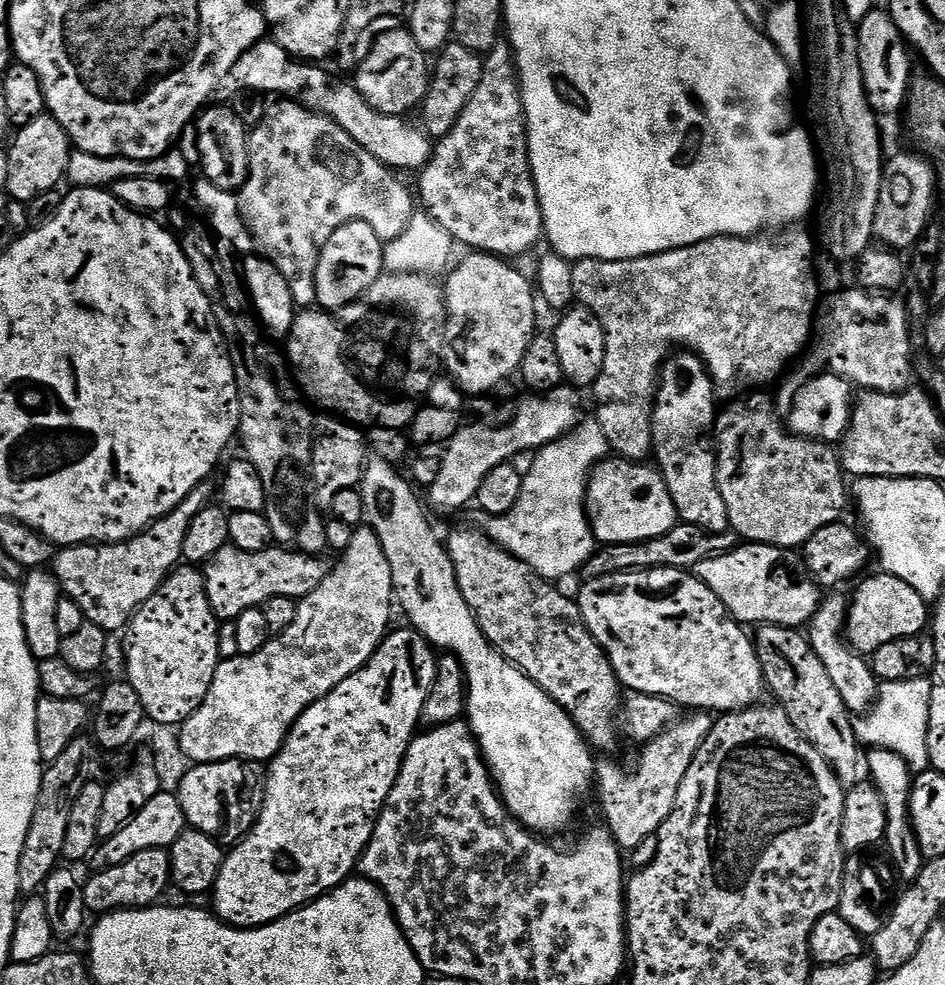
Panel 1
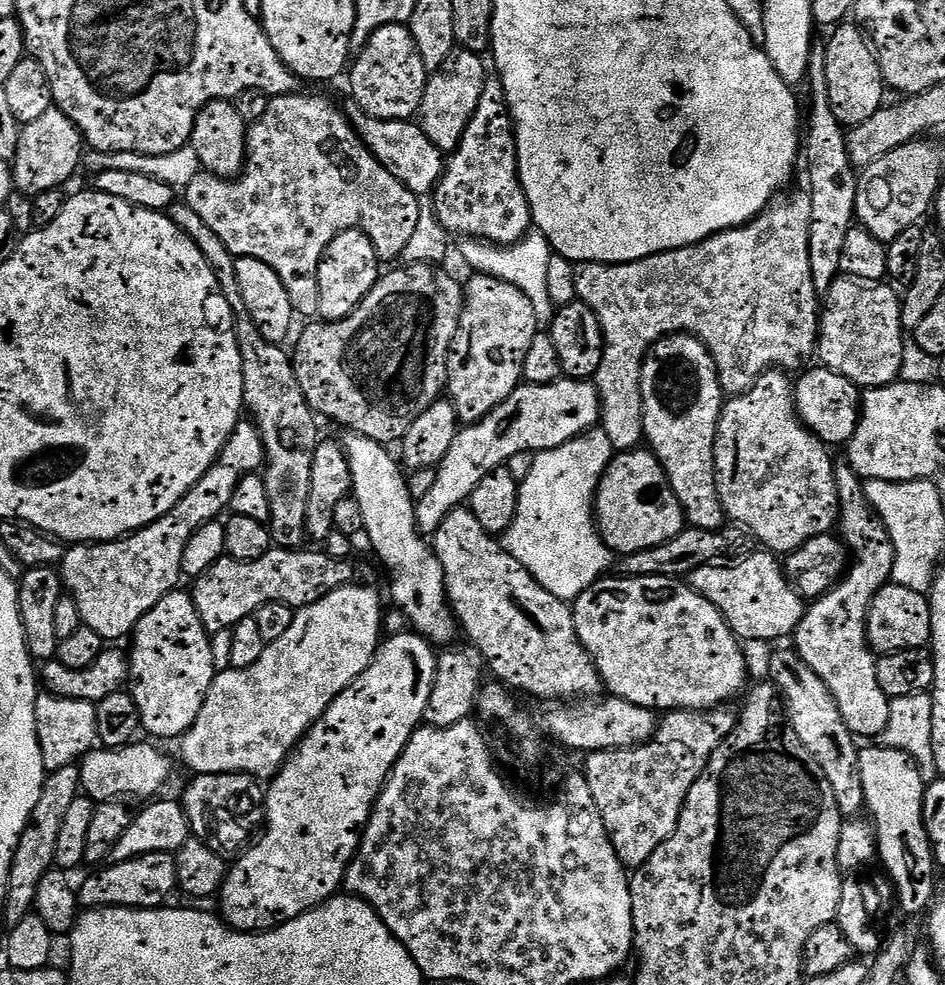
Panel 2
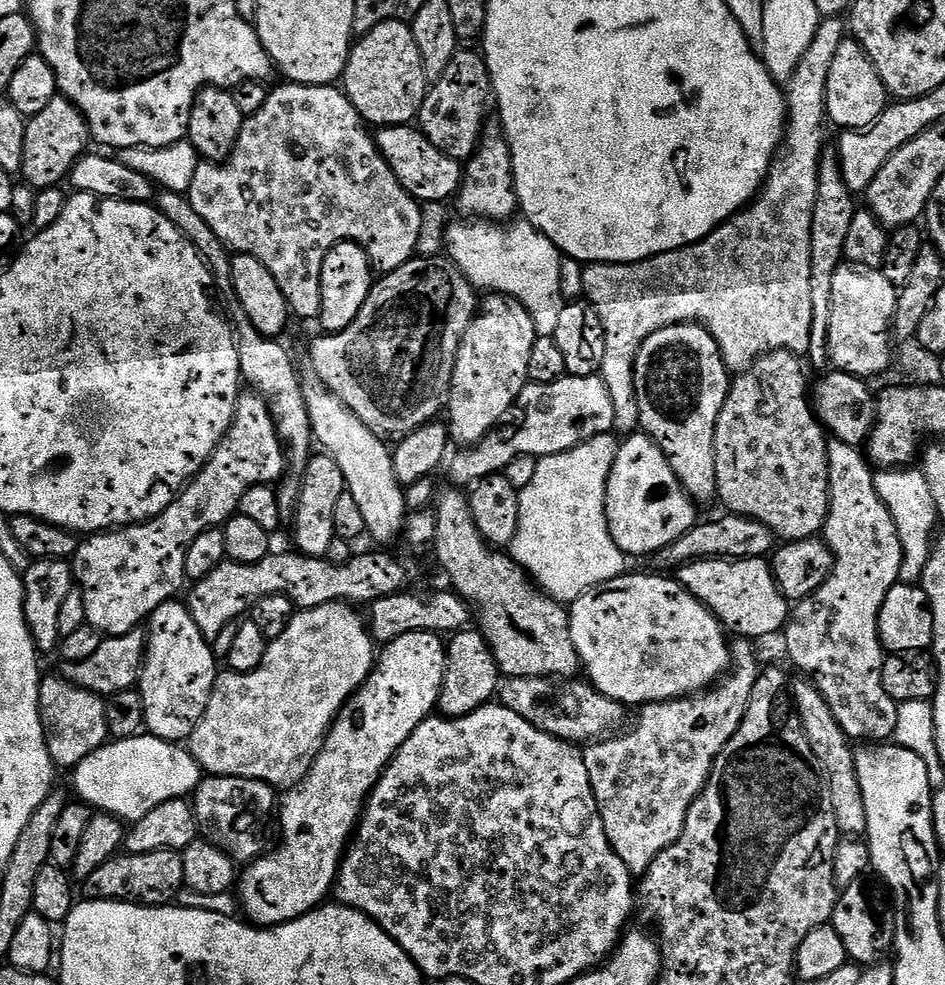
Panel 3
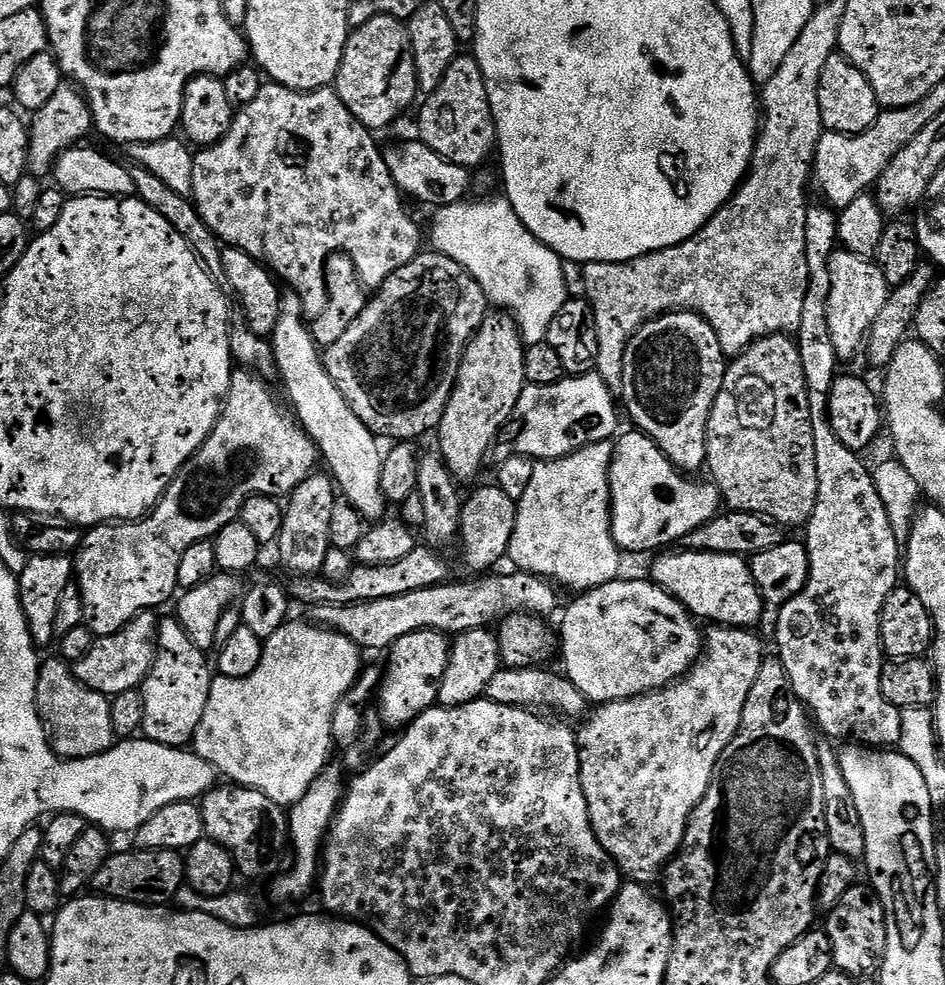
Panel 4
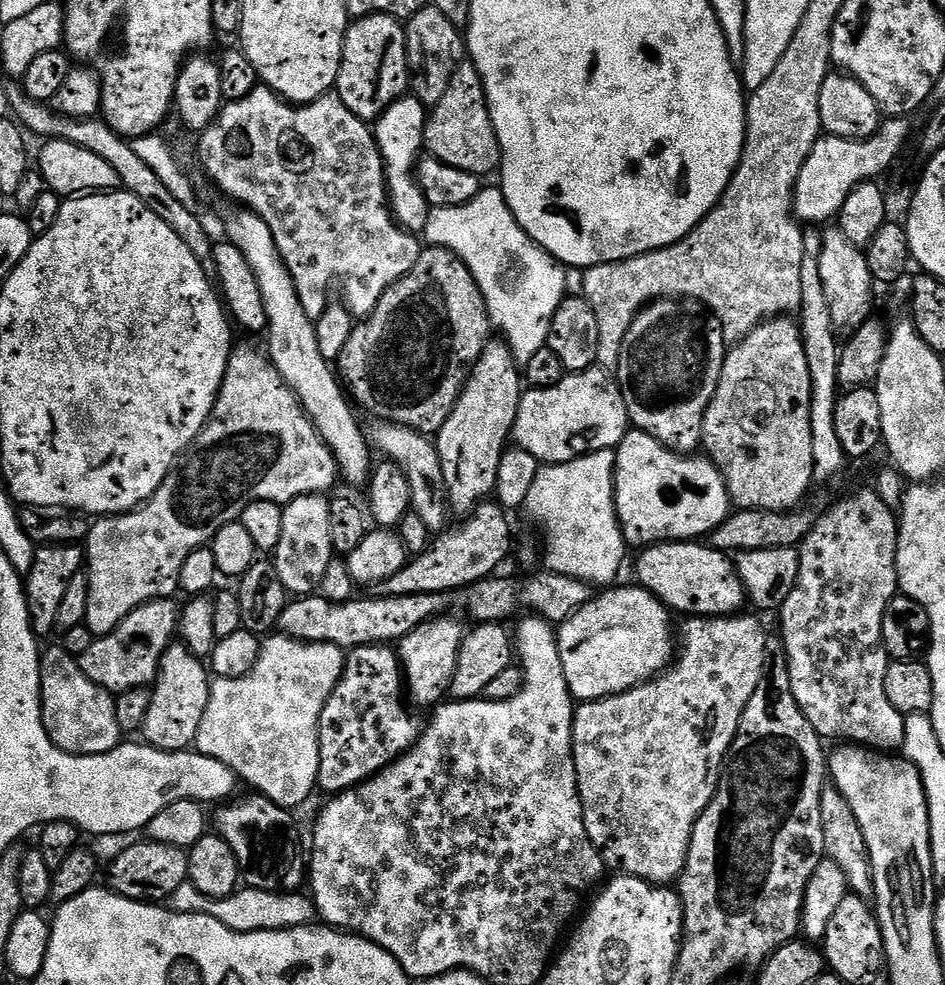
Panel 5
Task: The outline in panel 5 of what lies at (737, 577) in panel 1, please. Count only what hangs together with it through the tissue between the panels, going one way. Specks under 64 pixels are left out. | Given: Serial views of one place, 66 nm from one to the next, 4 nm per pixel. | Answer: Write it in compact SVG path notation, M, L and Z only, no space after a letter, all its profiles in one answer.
M657 542L645 547L636 560L636 576L639 587L657 596L673 613L685 612L685 617L731 616L739 613L746 604L744 581L736 573L735 563L725 553L704 542Z

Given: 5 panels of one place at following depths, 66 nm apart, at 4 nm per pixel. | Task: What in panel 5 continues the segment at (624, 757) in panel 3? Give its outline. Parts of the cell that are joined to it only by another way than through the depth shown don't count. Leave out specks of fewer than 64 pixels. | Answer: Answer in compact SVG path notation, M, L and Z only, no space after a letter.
M733 614L731 616L694 616L685 619L683 622L684 629L679 629L678 632L678 655L675 657L674 663L665 668L663 672L654 680L648 680L645 684L639 684L636 688L631 688L625 692L619 692L616 696L607 696L605 700L589 700L581 703L575 709L572 718L572 753L574 754L574 762L576 763L576 781L578 782L578 794L582 802L582 810L584 811L584 825L586 826L586 834L590 838L590 842L595 848L599 848L600 857L605 860L609 869L617 868L615 871L622 876L638 876L640 879L646 881L647 884L659 884L661 886L668 886L673 883L674 878L679 877L681 871L688 862L688 842L696 825L696 819L704 812L706 805L711 802L714 795L714 782L719 781L722 776L722 769L725 767L728 753L731 749L736 731L740 725L742 714L746 710L746 706L750 702L750 698L754 694L754 690L758 690L761 680L764 679L766 665L768 662L768 653L770 651L770 643L768 644L768 636L764 633L764 628L752 616L744 616L745 614Z

